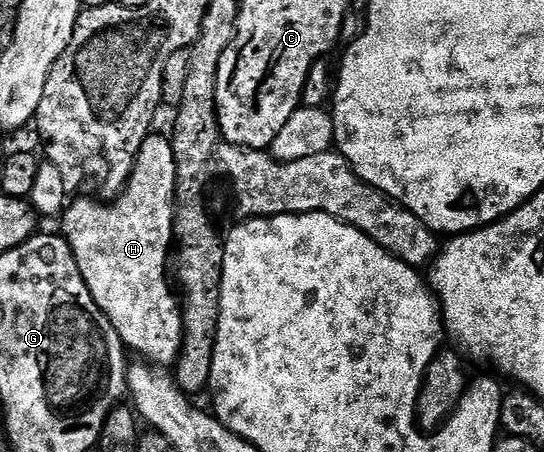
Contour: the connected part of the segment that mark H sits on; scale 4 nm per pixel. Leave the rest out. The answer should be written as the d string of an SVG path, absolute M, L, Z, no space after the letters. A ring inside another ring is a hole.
M152 132L147 135L147 139L143 141L141 152L135 161L135 167L131 173L131 179L127 182L127 187L124 188L123 193L118 198L107 200L96 200L91 196L79 196L87 198L79 198L70 203L64 209L61 215L63 221L63 230L61 229L62 237L66 238L73 256L77 260L77 268L81 268L81 276L85 280L85 284L89 288L89 292L93 296L93 300L97 304L97 308L101 308L101 312L105 312L105 316L109 316L109 324L113 324L113 328L117 332L117 336L121 336L124 347L132 355L138 356L140 359L146 360L150 365L156 368L171 368L178 362L179 356L183 351L185 345L184 337L184 322L183 312L181 309L180 299L175 298L175 294L171 291L171 286L167 283L167 257L173 254L173 243L176 241L174 234L174 212L175 212L175 186L177 185L177 164L174 162L174 152L171 147L170 137L163 138L158 132Z

